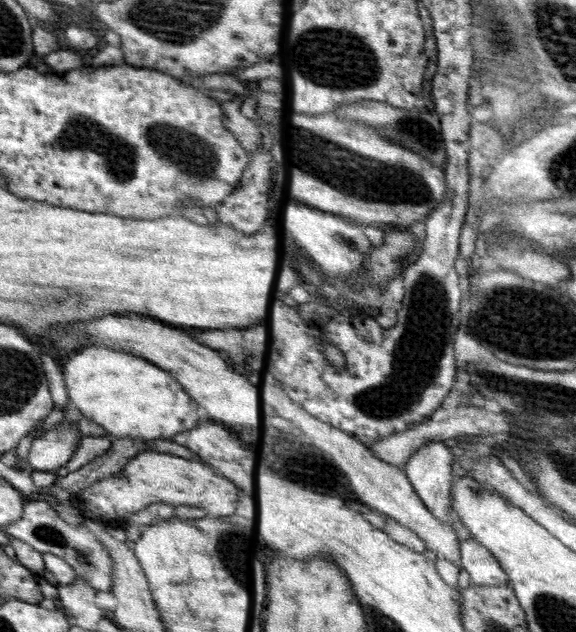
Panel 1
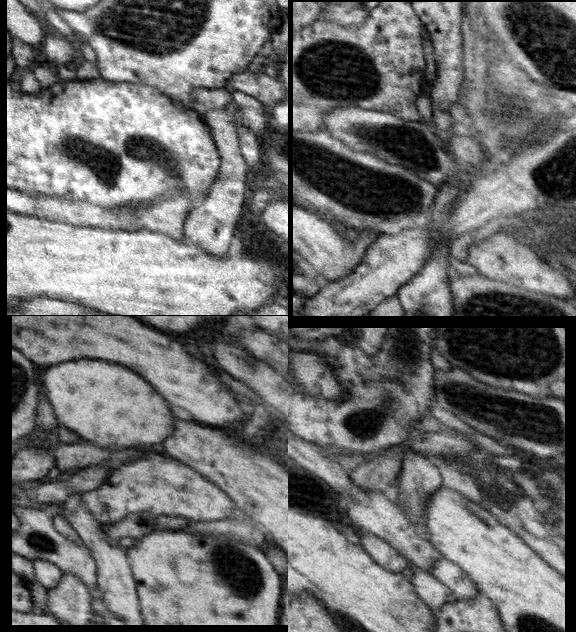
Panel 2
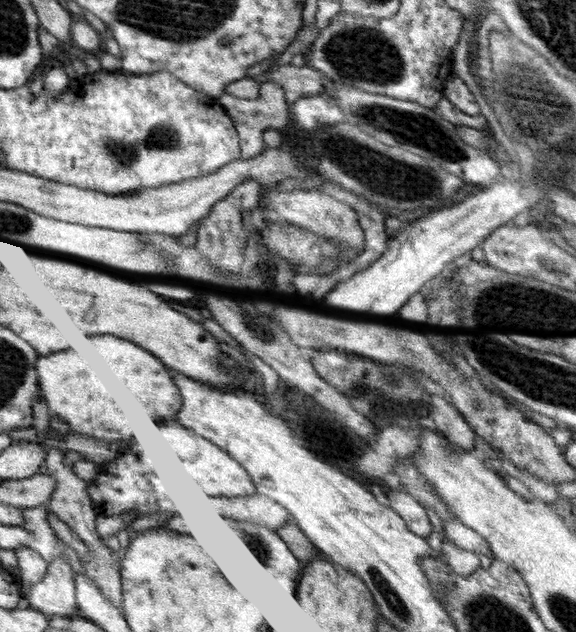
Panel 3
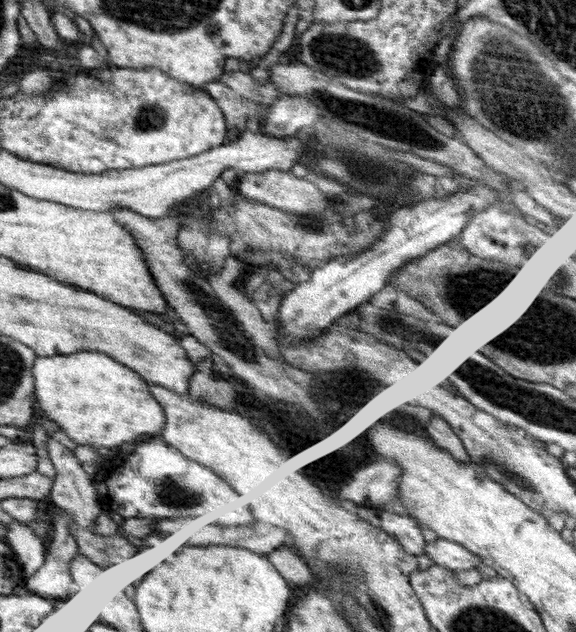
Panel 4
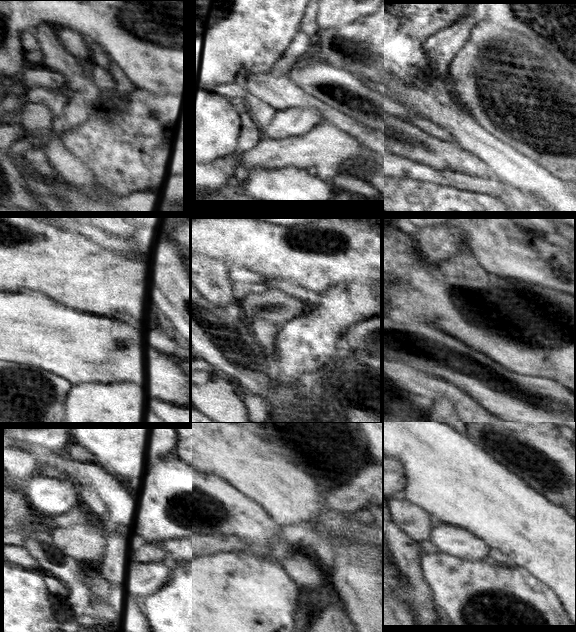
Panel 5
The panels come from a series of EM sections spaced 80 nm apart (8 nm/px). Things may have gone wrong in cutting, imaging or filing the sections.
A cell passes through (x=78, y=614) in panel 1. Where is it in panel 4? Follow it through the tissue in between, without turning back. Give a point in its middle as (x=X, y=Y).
(x=55, y=579)

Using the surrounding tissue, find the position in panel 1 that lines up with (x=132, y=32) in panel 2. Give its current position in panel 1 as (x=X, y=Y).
(x=153, y=20)

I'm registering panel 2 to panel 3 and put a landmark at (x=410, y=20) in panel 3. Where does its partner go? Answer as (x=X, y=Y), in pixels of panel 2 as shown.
(x=382, y=34)

